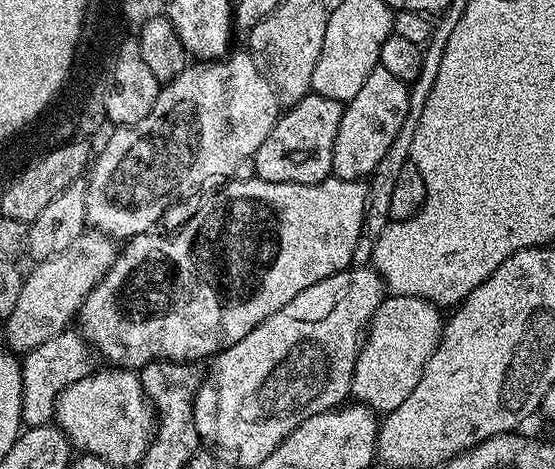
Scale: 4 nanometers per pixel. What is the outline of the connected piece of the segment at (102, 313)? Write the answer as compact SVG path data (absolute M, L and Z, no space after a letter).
M328 177L319 183L270 183L261 178L227 181L222 184L216 195L211 195L195 211L195 216L170 239L167 235L135 235L126 240L127 247L118 252L113 265L105 273L105 277L85 297L79 307L77 330L83 336L84 343L96 356L104 359L104 364L115 369L138 369L155 359L178 359L180 361L203 361L203 358L214 356L226 347L232 347L245 333L249 333L261 321L273 317L277 309L289 305L297 293L309 289L309 285L317 285L317 281L325 281L325 277L336 275L338 271L348 270L352 266L357 249L357 241L361 237L363 217L367 214L368 184L353 179L337 179Z

